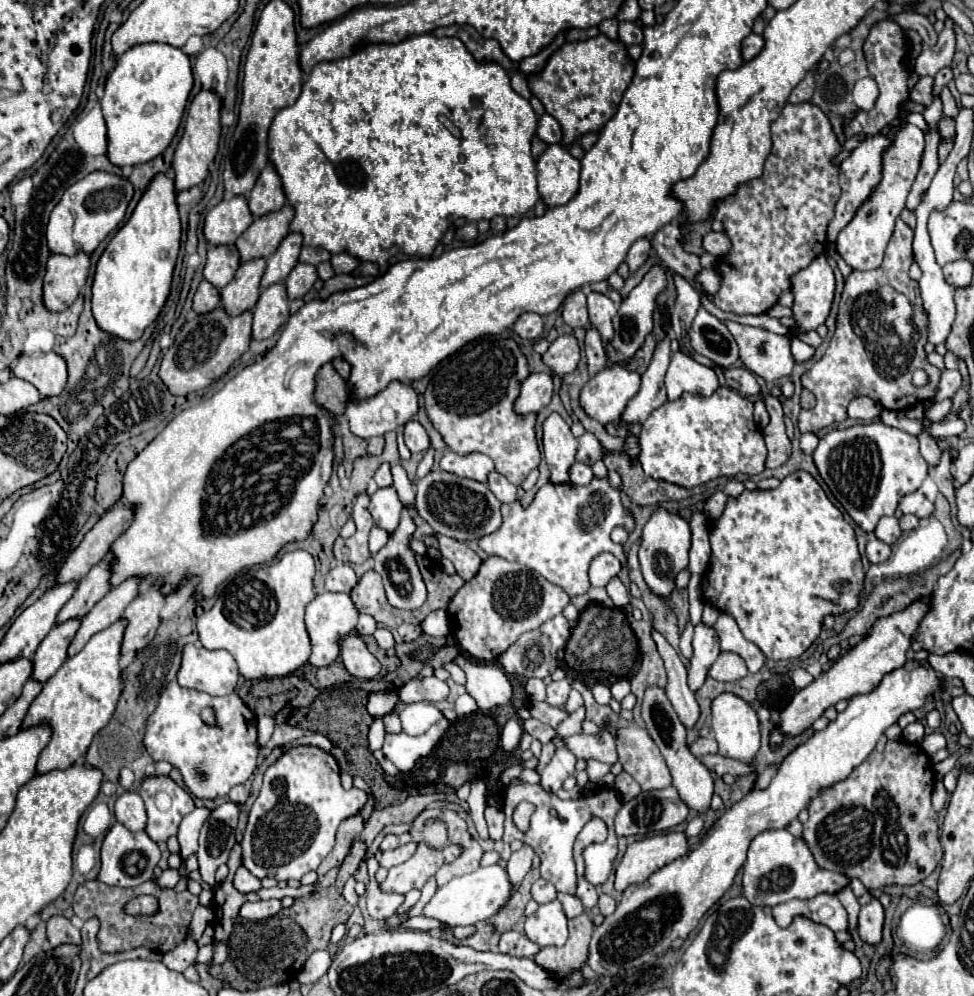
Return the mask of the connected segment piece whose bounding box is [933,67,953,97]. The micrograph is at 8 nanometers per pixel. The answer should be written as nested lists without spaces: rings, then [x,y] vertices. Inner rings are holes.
[[[943,67],[937,75],[935,75],[935,87],[933,87],[933,95],[937,97],[939,93],[941,93],[941,87],[943,85],[947,85],[949,81],[953,79],[953,71],[951,71],[951,67]]]

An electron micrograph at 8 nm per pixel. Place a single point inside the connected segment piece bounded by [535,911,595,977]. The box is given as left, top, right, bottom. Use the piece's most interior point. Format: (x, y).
(560, 960)

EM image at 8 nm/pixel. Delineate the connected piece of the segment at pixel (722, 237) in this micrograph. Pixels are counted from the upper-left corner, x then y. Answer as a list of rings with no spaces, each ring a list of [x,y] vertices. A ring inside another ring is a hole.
[[[711,231],[711,233],[707,233],[703,237],[703,243],[705,243],[705,251],[715,255],[715,257],[723,257],[731,249],[731,241],[729,241],[729,237],[725,233]]]

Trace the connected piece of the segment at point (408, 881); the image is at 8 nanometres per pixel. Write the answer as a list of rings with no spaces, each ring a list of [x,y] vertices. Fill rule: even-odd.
[[[419,843],[417,851],[411,859],[389,869],[389,875],[381,883],[381,889],[389,891],[389,893],[401,893],[401,895],[409,893],[413,887],[421,889],[425,885],[425,881],[445,861],[453,861],[459,853],[461,853],[461,849],[455,845],[445,847],[445,849],[433,849],[433,847],[427,847],[425,843]]]

